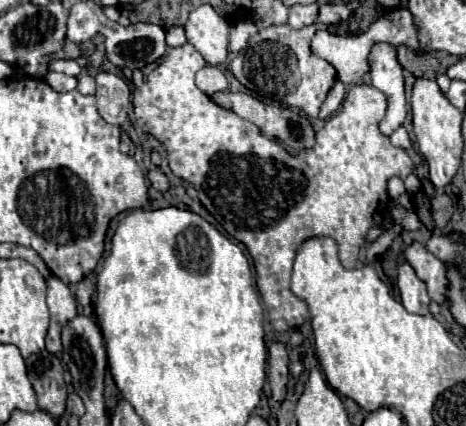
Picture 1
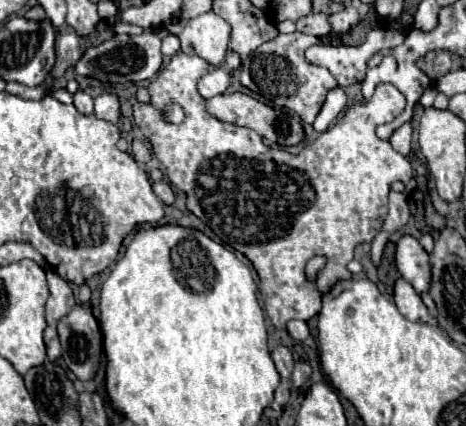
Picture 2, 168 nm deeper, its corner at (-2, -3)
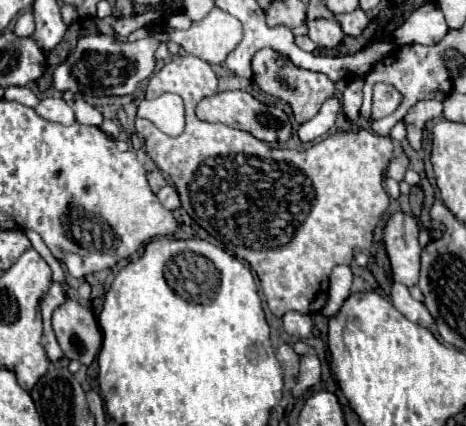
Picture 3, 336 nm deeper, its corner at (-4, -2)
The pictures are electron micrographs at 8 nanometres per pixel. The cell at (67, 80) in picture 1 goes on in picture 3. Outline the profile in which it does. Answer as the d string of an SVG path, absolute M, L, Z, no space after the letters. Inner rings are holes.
M44 98L38 106L36 112L52 122L60 124L72 124L74 122L74 110L64 98Z

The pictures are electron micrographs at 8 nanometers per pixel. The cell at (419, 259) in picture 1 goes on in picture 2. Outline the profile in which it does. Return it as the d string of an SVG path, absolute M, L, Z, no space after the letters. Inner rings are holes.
M402 235L396 243L396 269L404 281L410 281L418 293L430 287L430 263L428 253L412 235Z

